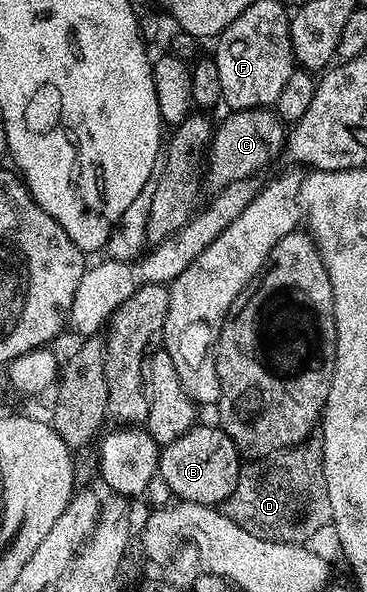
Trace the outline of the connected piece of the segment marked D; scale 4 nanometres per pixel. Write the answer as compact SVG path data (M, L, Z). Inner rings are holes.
M308 437L296 447L288 447L280 452L268 463L263 461L246 462L239 471L237 485L233 492L219 505L220 511L225 517L236 522L243 528L256 533L264 533L268 538L281 540L296 545L306 544L315 533L321 529L327 529L332 521L333 508L330 504L328 490L324 479L324 453L323 440L319 437ZM307 504L310 513L302 521L294 522L295 513L299 505Z

